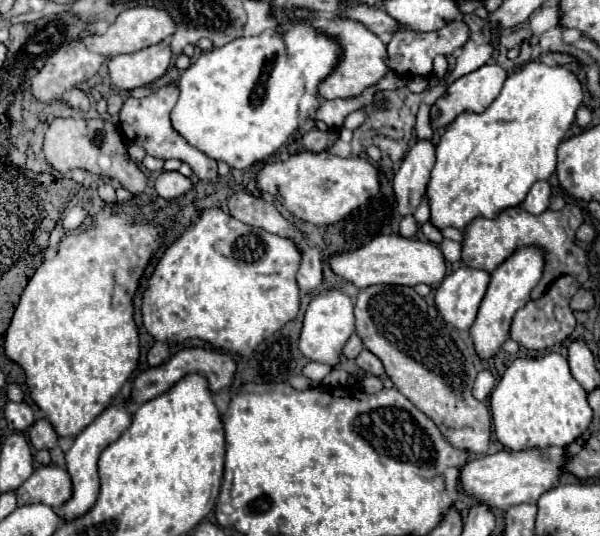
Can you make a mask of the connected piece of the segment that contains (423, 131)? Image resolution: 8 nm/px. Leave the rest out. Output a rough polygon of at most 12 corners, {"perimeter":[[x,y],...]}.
{"perimeter":[[422,103],[416,121],[416,135],[422,141],[434,137],[428,111],[430,105]]}

